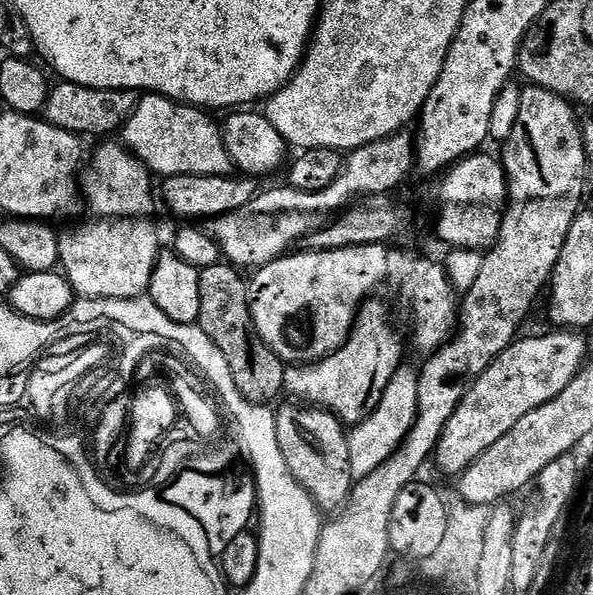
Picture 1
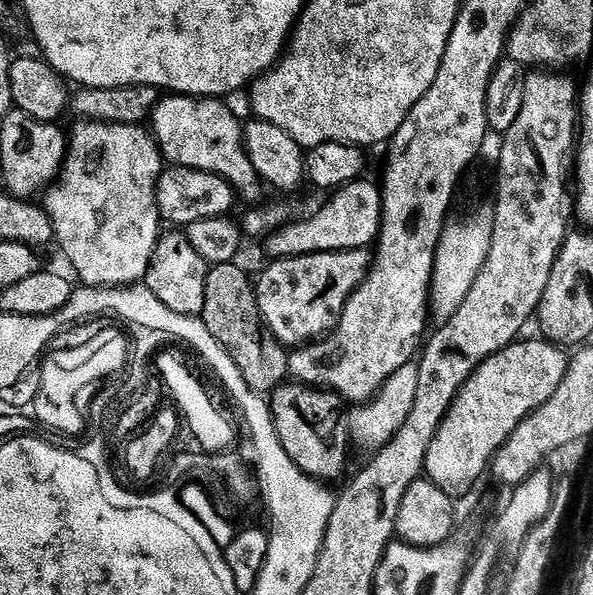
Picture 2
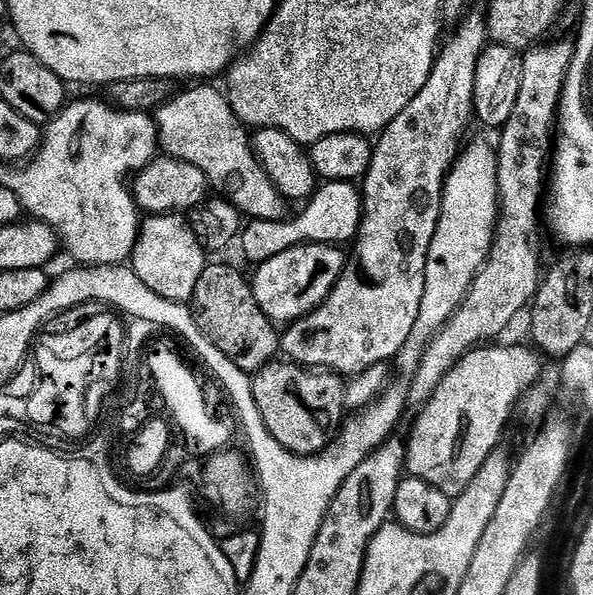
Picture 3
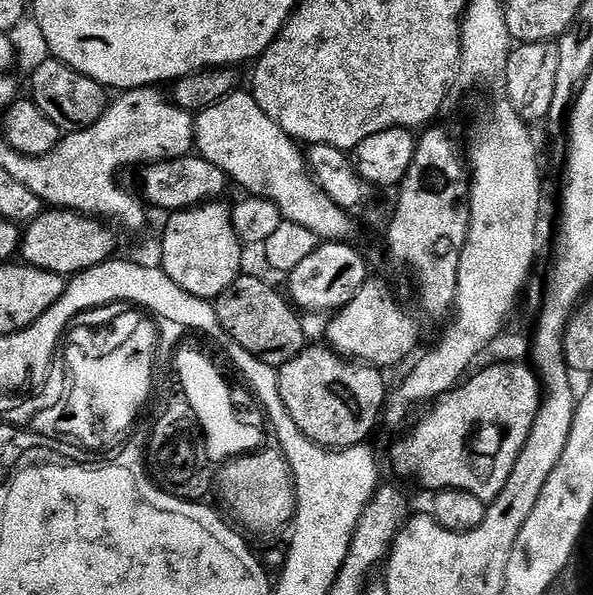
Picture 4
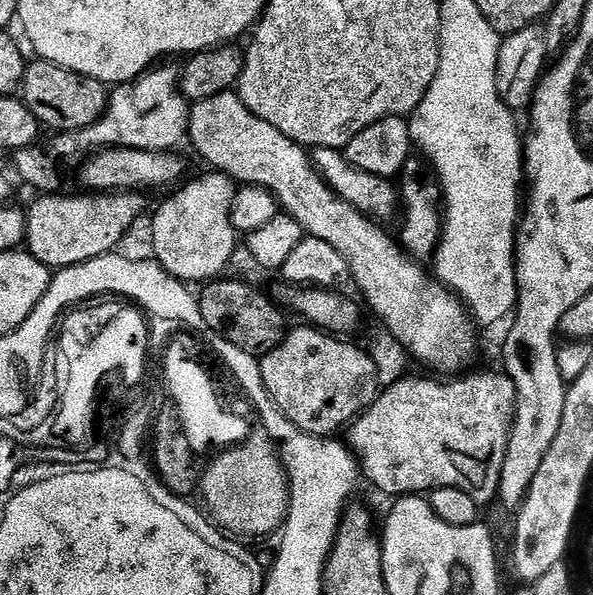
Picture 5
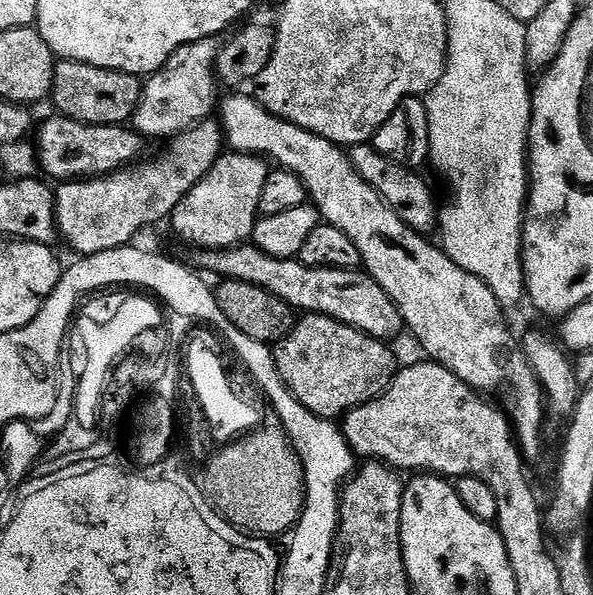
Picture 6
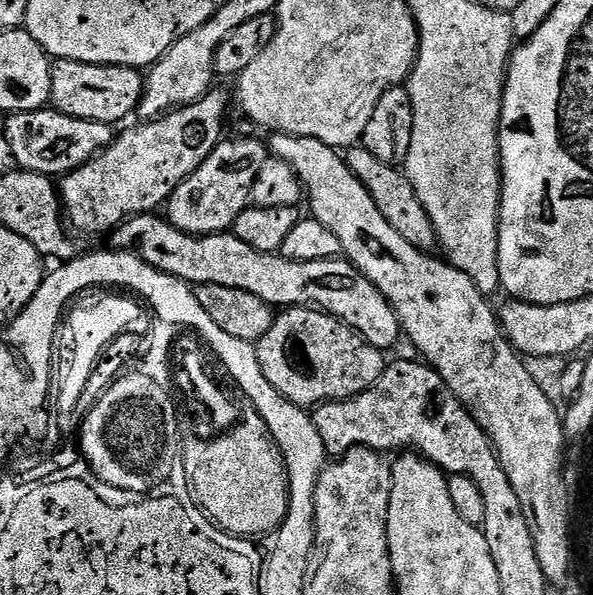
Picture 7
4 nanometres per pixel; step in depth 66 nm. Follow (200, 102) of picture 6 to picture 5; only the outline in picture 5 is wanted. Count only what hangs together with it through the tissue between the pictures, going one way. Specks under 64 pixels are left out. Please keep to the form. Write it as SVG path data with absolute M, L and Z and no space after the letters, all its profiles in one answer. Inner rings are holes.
M156 66L139 76L137 80L129 80L127 84L113 87L110 92L108 108L103 117L92 125L73 131L64 136L56 144L56 152L60 156L73 156L76 162L87 159L92 153L106 148L130 148L164 152L175 149L183 139L187 139L191 127L189 101L184 99L178 83L177 69Z

